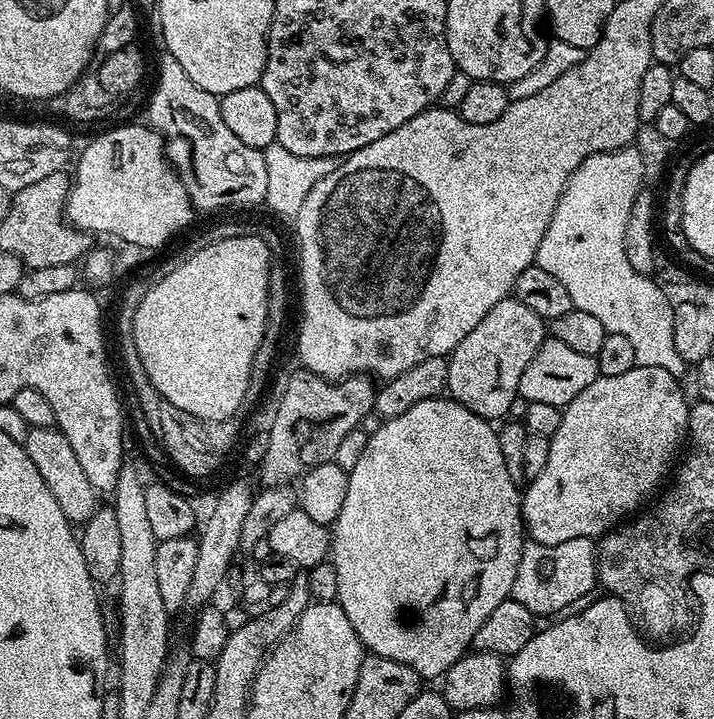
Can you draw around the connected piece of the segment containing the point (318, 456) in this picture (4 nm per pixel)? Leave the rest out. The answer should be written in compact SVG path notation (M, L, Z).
M307 370L299 371L285 382L284 393L272 416L272 425L266 428L269 446L258 464L265 485L295 481L315 464L335 461L344 439L368 415L373 415L376 406L377 385L367 374L345 376L343 380L333 382Z

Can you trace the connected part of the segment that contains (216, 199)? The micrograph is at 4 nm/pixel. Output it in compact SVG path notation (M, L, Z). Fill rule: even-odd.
M161 55L160 77L156 80L156 89L148 100L147 123L160 133L164 139L164 153L180 175L180 181L186 186L186 194L192 199L193 209L204 212L216 212L219 208L248 208L251 204L264 204L266 194L266 162L261 149L246 146L222 122L222 110L218 97L194 86L190 74L178 66L178 58Z

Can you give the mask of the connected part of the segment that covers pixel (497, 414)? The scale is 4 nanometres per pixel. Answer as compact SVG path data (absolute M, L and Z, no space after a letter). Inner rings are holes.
M515 298L498 302L498 306L494 306L494 310L490 310L490 314L486 314L486 318L482 318L482 322L478 322L478 326L474 326L474 330L470 330L470 334L466 334L466 338L462 338L462 342L458 342L458 346L451 349L447 357L447 395L462 406L466 406L466 410L478 414L483 420L503 421L509 415L507 412L511 410L512 403L517 403L522 370L530 366L530 358L538 354L544 339L546 339L546 321L538 314L534 314L534 310L522 306L522 302L518 302Z

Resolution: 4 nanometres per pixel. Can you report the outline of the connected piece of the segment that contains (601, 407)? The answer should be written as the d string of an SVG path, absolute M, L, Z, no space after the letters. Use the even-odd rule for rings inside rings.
M637 364L626 374L597 376L574 402L562 409L558 434L550 440L550 459L542 474L528 480L528 489L525 487L522 492L520 513L524 515L526 536L531 543L558 546L558 542L570 542L570 538L592 540L605 536L657 495L656 487L665 483L664 475L668 467L670 472L688 435L690 400L684 397L680 383L677 376L662 370L662 366Z

